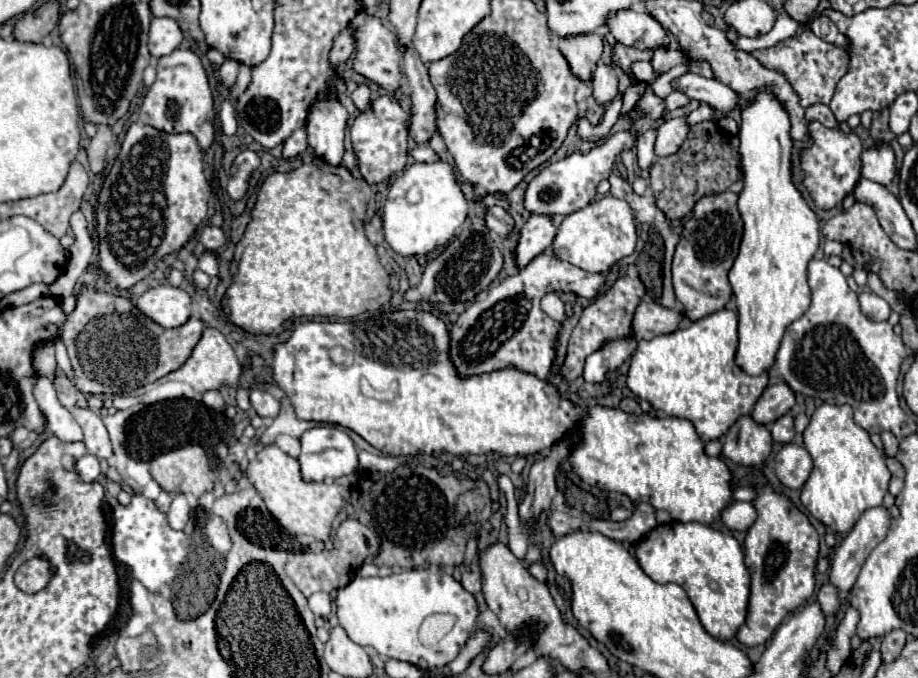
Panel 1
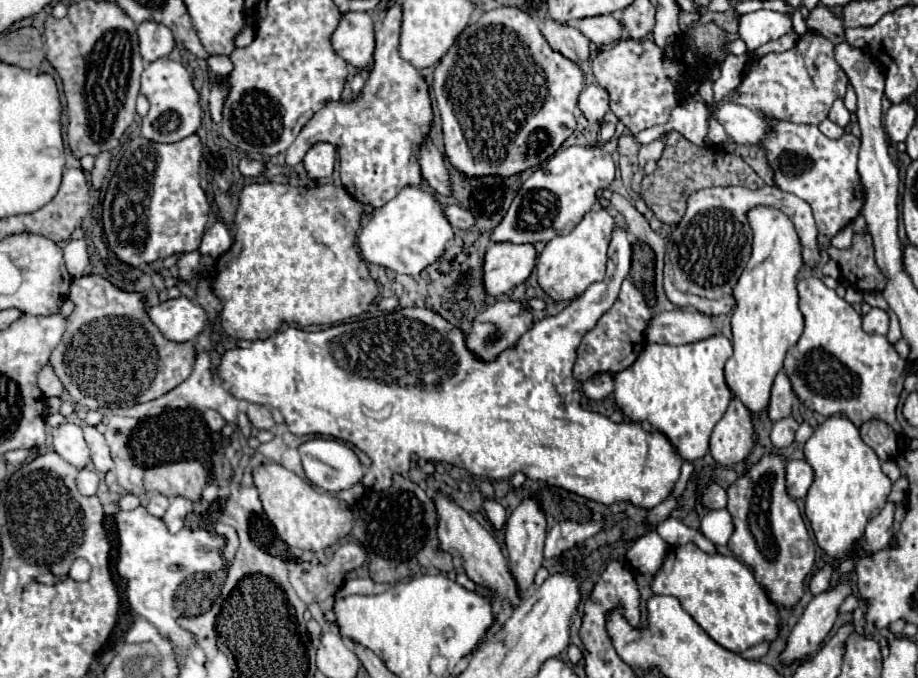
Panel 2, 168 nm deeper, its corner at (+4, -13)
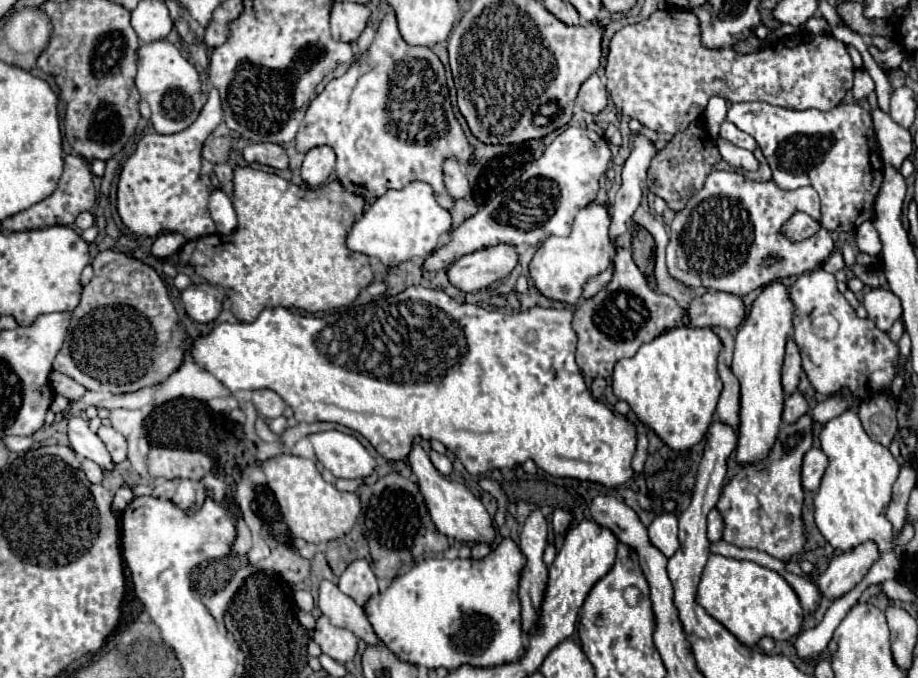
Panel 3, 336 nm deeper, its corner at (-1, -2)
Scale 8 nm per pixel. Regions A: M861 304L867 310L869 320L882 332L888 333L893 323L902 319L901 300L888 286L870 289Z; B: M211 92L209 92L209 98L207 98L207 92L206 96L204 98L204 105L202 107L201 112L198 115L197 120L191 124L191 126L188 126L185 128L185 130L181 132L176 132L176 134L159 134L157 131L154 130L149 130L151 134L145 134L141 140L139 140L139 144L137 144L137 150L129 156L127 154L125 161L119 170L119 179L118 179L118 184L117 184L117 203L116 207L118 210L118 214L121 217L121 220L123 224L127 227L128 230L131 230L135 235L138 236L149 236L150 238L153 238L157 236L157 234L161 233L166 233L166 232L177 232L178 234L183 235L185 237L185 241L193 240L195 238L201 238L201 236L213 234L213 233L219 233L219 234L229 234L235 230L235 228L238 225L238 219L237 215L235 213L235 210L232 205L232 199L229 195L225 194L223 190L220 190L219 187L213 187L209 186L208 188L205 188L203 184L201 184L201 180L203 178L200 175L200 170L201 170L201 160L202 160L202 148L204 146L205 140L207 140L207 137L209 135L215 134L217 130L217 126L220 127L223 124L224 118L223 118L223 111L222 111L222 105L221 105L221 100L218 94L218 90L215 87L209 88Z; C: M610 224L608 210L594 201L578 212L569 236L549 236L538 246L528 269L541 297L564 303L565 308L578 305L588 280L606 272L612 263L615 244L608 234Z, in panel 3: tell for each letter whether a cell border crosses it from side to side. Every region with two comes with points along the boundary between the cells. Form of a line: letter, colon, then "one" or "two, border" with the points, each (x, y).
A: one
B: two, border (211, 188), (207, 206), (208, 214), (216, 232)
C: one

